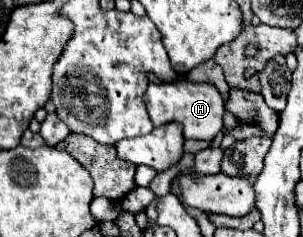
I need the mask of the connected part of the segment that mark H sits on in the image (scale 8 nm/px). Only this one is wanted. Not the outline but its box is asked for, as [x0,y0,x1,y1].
[145,80,225,140]

